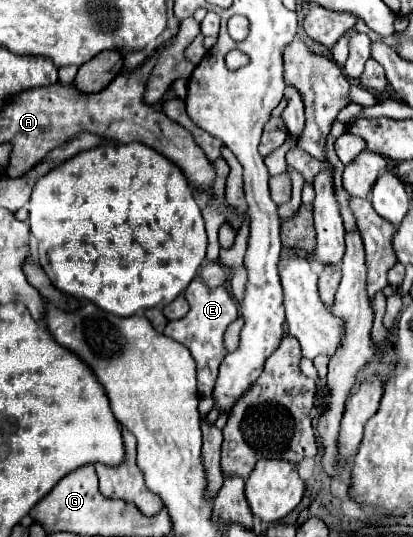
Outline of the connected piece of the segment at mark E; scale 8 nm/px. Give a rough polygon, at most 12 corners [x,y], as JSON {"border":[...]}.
{"border":[[192,279],[186,317],[164,335],[196,359],[198,393],[214,389],[222,335],[238,303],[226,287]]}

